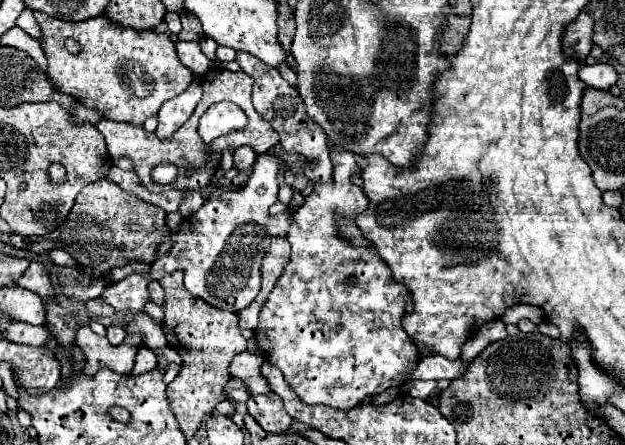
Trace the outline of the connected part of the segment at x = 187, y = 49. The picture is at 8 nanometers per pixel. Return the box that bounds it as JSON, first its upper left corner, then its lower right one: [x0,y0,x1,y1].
[176,42,214,76]

